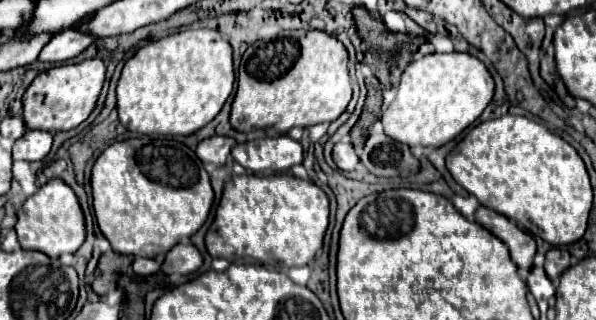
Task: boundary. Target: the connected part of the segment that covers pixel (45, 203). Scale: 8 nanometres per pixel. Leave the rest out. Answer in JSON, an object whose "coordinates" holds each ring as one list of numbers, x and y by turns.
{"coordinates":[[60,178,48,180,22,204,16,222,16,234,24,250,38,250,50,258,58,258,64,252,76,252,86,240,86,222,74,190]]}

